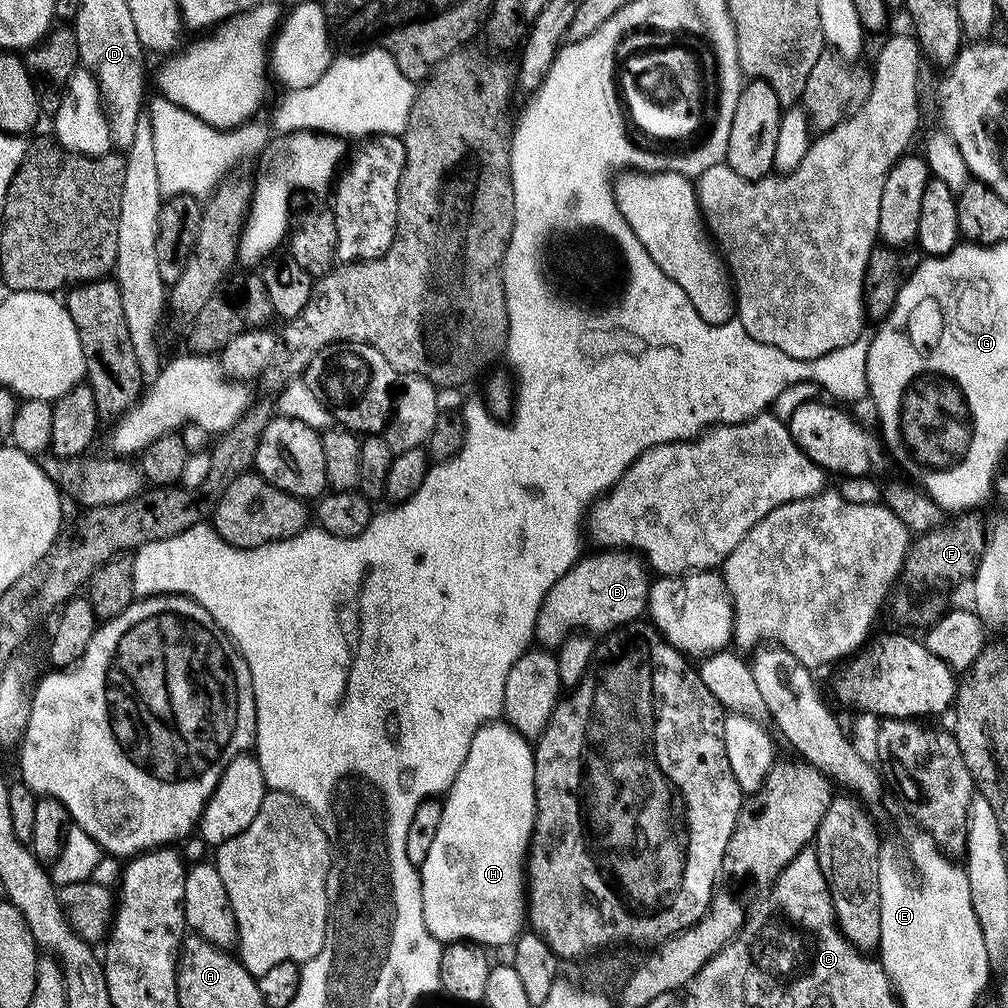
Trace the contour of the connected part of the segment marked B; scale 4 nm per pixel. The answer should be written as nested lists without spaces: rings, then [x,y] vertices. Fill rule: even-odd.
[[[605,549],[597,553],[577,560],[547,592],[535,622],[534,638],[541,647],[559,649],[580,629],[606,636],[635,623],[645,613],[652,584],[643,559],[627,549]]]

